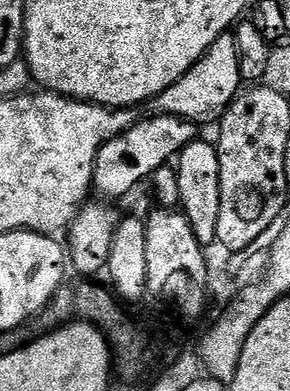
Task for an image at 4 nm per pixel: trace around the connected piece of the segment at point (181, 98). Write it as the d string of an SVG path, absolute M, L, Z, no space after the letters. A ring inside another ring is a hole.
M226 31L205 50L198 62L194 62L194 66L190 66L190 70L186 70L186 74L182 74L182 78L178 78L178 82L174 82L174 86L166 86L166 90L151 101L150 108L157 116L177 116L197 126L215 125L241 91L236 38L231 31Z

